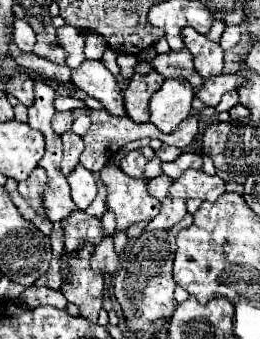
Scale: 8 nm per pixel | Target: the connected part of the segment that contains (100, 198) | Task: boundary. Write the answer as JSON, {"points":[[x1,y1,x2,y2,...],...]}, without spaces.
{"points":[[99,180,99,194,97,194,97,198,91,202,91,206,85,210,89,216,97,216,97,218,101,218,103,214,105,214,105,210,107,210,107,204,105,204,105,196,107,196,107,192,105,192,105,186,101,184,101,180]]}

